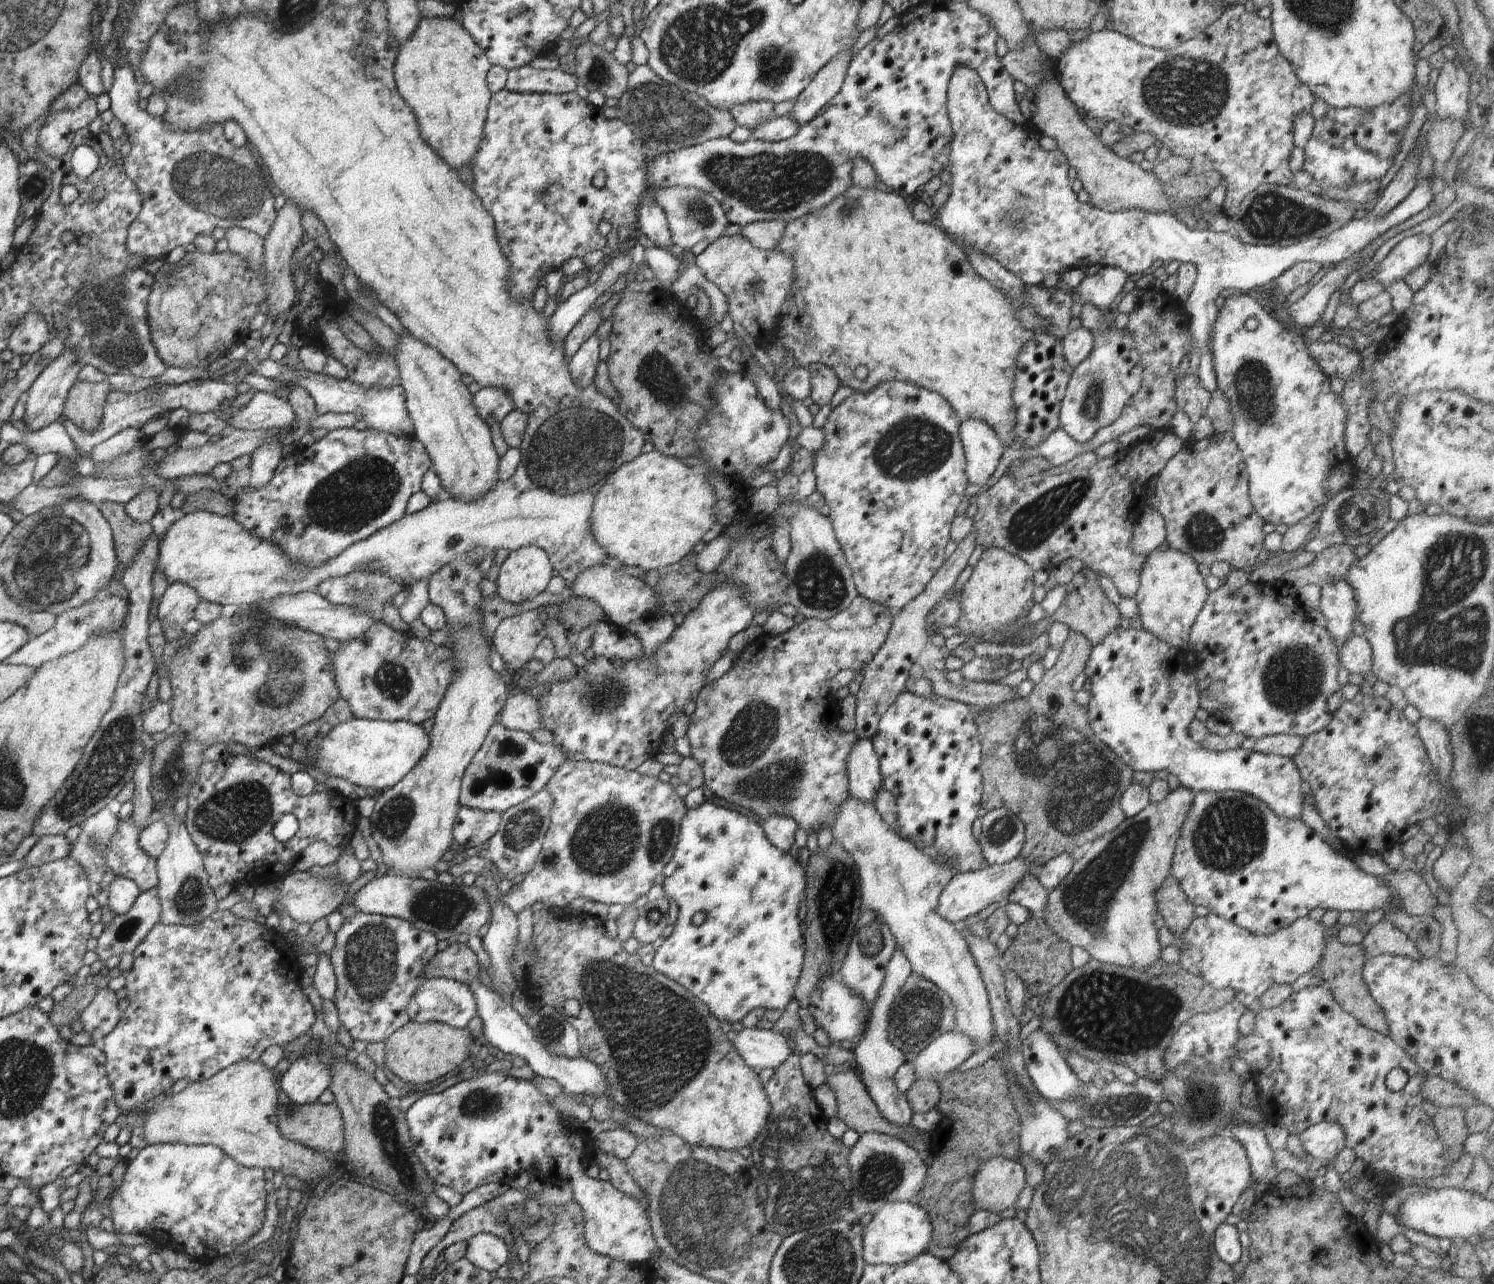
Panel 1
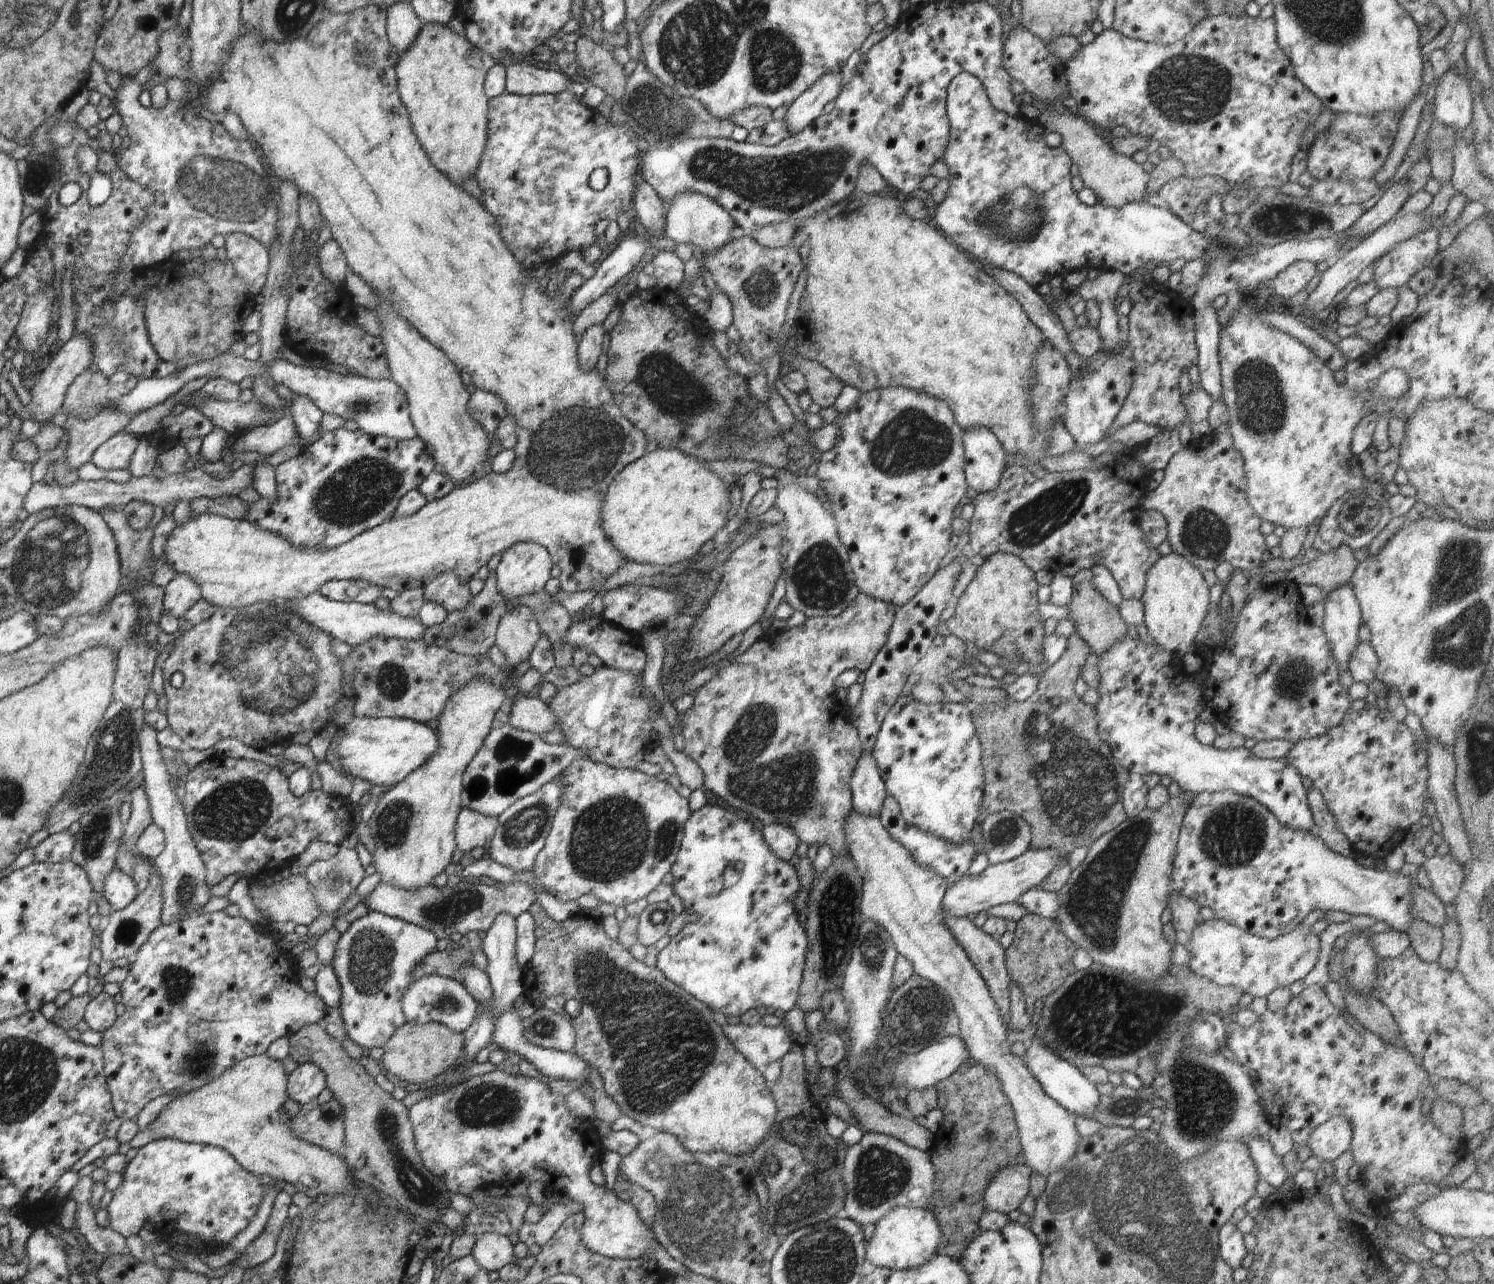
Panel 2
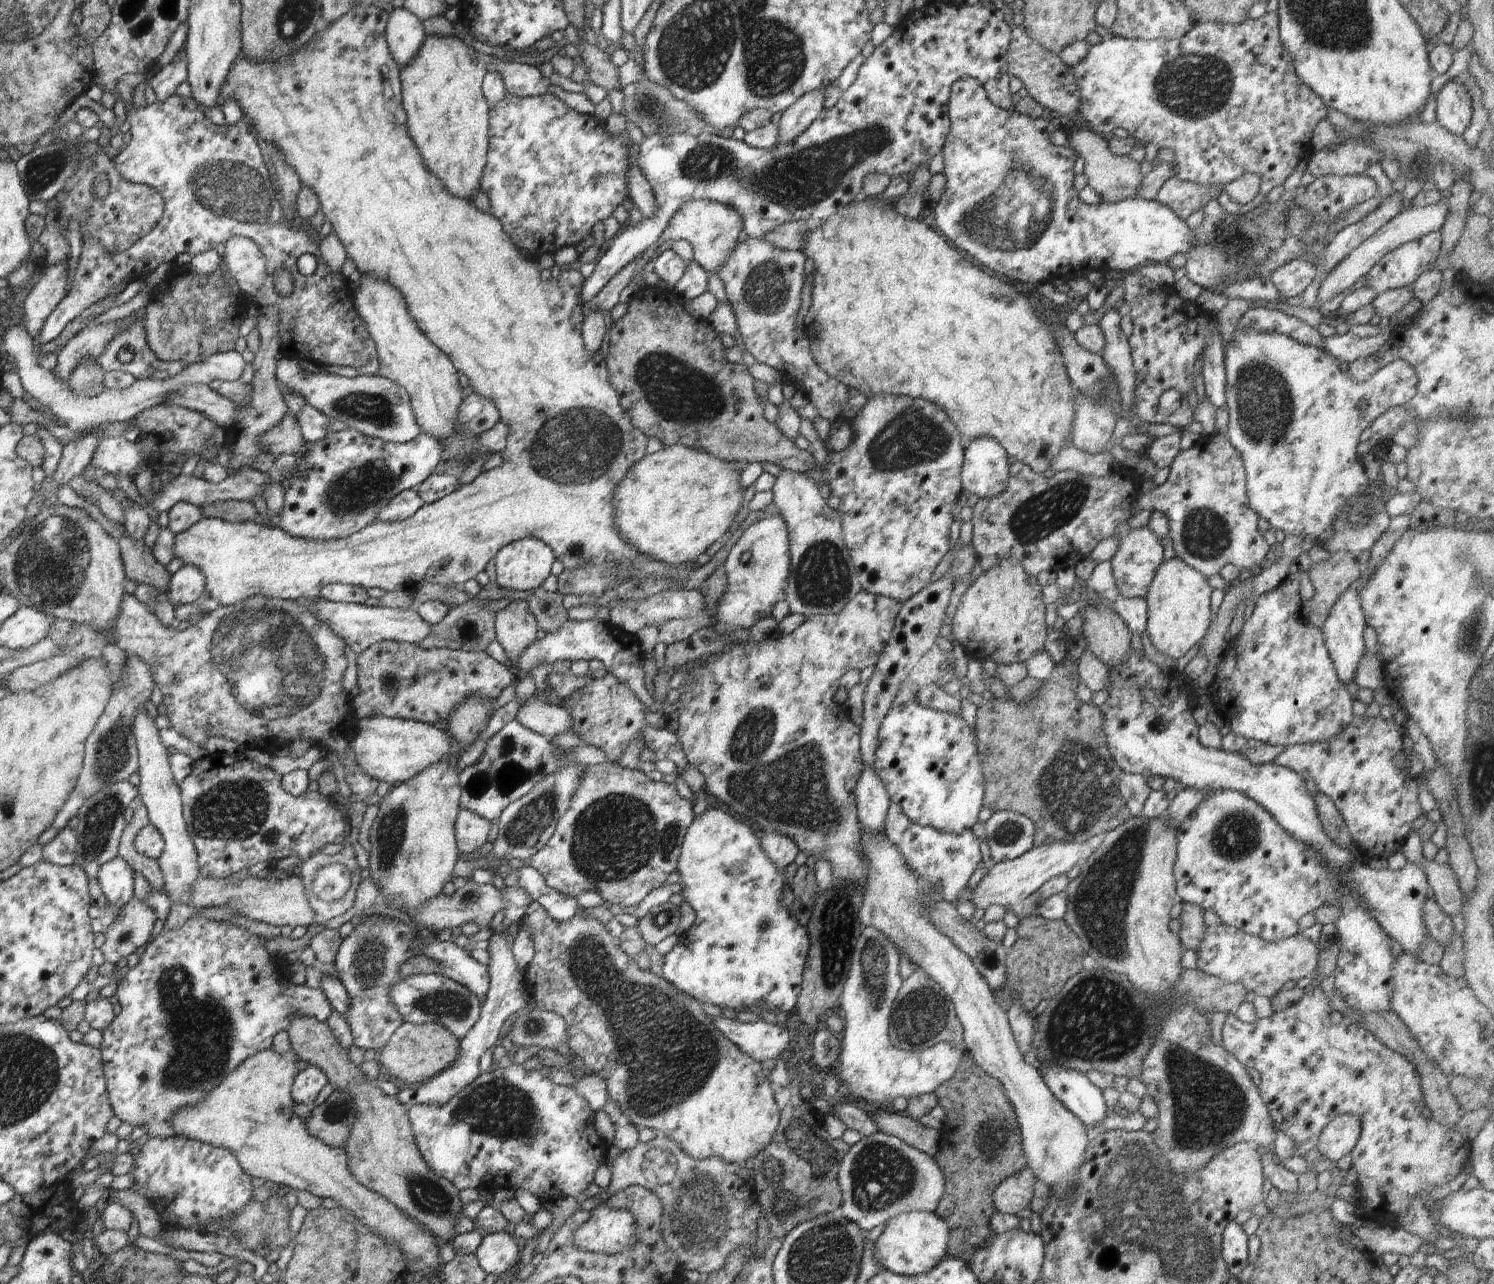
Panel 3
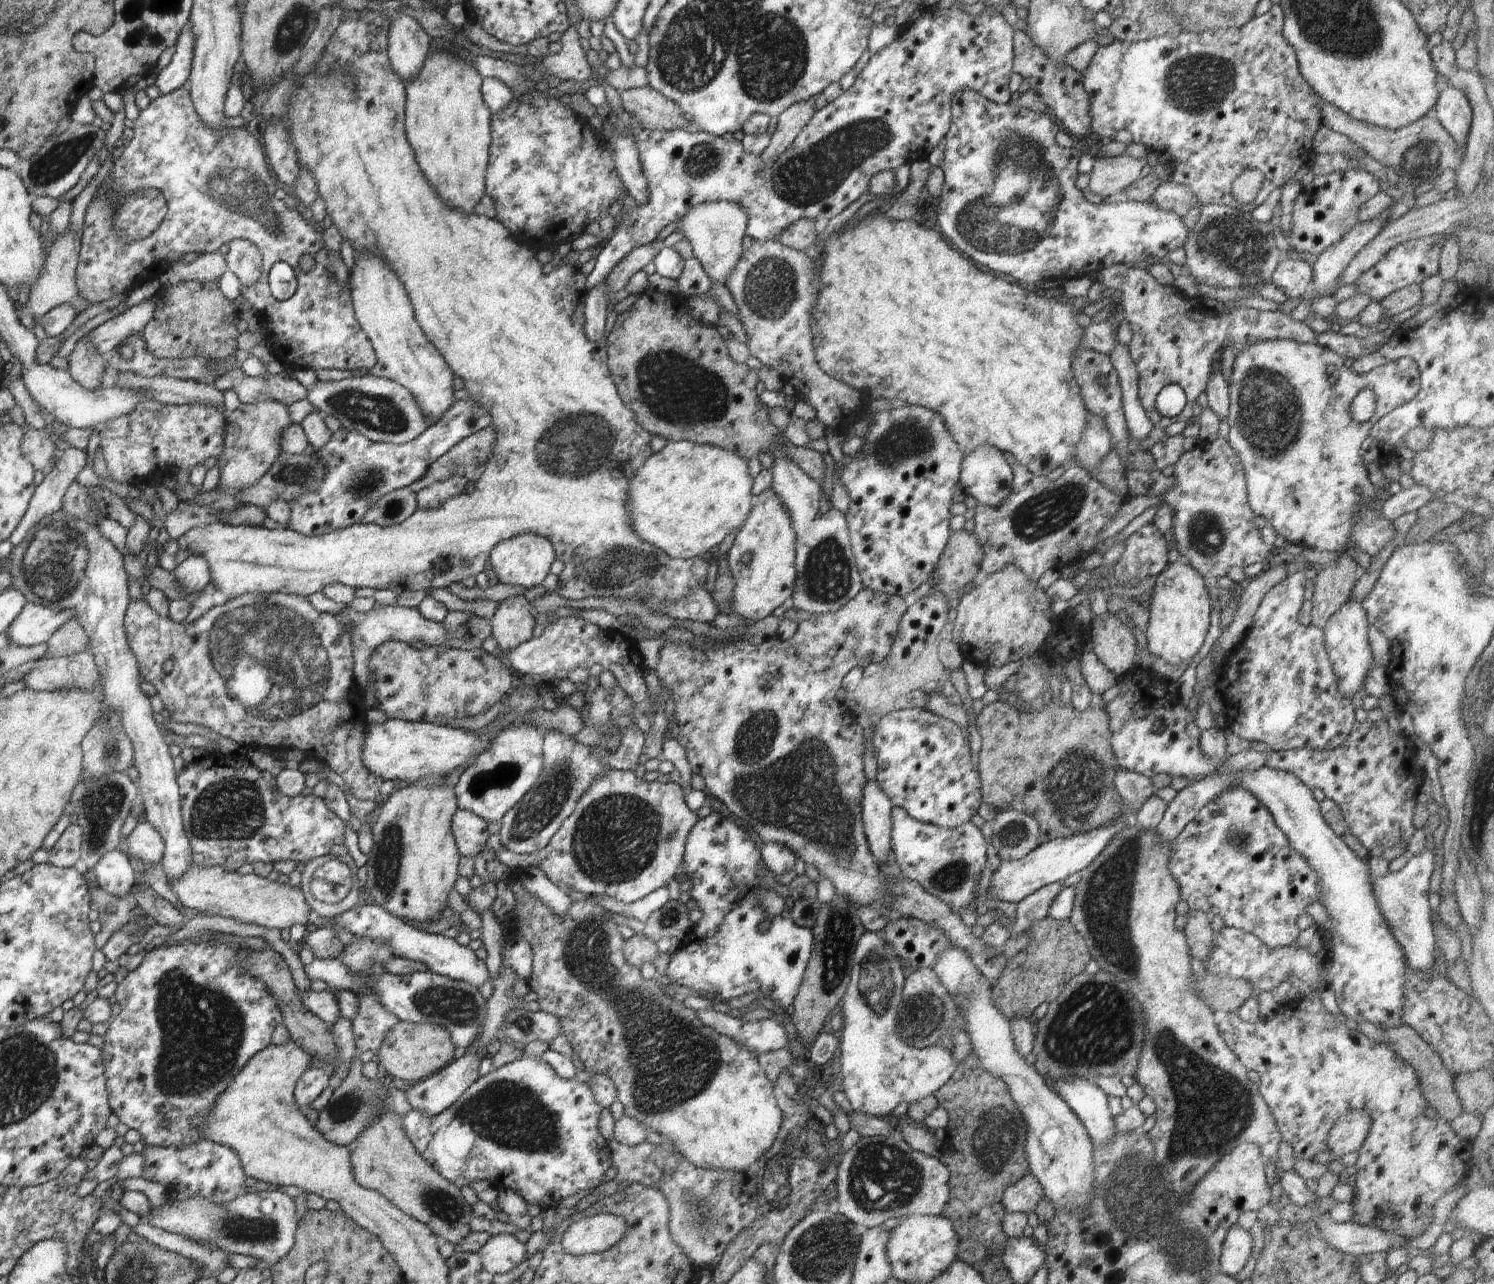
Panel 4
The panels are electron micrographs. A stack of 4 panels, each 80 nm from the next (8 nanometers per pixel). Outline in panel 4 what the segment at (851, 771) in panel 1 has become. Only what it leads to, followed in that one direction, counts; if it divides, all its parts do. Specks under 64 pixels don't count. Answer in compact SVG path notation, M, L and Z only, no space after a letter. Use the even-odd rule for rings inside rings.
M866 781L861 796L861 817L869 849L876 862L881 862L891 850L891 808L893 804L876 781Z

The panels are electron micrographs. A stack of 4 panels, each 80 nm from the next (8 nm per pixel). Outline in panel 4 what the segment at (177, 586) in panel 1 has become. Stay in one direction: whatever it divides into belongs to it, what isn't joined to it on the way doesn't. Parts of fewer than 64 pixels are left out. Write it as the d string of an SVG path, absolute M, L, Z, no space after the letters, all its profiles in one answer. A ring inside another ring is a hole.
M190 555L174 570L179 588L187 590L188 595L198 595L211 581L210 569L206 559L202 556Z

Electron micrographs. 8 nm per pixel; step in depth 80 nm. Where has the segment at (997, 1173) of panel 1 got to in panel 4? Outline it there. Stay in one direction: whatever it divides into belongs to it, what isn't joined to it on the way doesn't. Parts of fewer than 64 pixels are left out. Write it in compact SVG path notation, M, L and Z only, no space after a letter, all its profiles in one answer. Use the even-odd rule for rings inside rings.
M1028 1173L1004 1189L1002 1206L1008 1213L1025 1214L1035 1210L1042 1195L1044 1195L1042 1185L1032 1173Z

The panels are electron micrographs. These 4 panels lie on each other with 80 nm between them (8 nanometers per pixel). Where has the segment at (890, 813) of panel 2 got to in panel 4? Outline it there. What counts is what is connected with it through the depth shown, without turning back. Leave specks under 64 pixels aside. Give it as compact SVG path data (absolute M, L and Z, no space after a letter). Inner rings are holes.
M894 806L891 808L891 821L891 850L895 854L901 874L908 880L917 882L928 894L939 898L959 914L962 907L970 904L974 896L978 896L976 887L987 861L986 850L988 850L988 843L986 843L982 831L976 828L972 821L953 829L923 823L912 818L904 808Z

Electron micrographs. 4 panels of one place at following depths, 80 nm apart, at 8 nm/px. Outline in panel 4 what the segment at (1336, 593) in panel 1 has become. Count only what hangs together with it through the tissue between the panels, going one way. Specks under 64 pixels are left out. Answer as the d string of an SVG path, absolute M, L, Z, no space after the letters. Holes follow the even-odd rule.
M1350 599L1328 619L1323 628L1324 646L1335 672L1338 688L1345 697L1351 699L1356 692L1364 694L1364 678L1374 665L1367 635L1369 626L1367 614L1361 602Z

